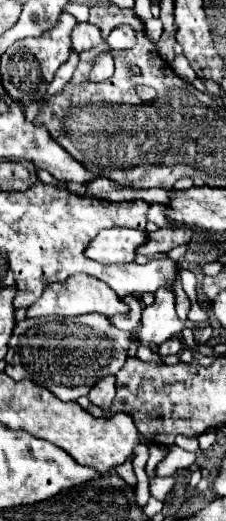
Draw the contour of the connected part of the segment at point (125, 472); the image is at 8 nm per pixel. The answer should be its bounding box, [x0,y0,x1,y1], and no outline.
[117,458,135,486]

